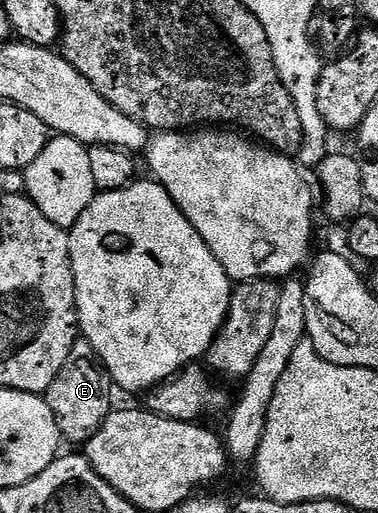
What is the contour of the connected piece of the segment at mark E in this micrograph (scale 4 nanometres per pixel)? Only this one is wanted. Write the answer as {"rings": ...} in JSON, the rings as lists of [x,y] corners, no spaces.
{"rings":[[[69,358],[68,363],[54,377],[54,385],[43,394],[43,398],[50,405],[50,413],[54,413],[54,421],[58,425],[63,442],[80,443],[86,445],[102,429],[106,417],[114,409],[112,391],[114,384],[108,372],[95,358]]]}

